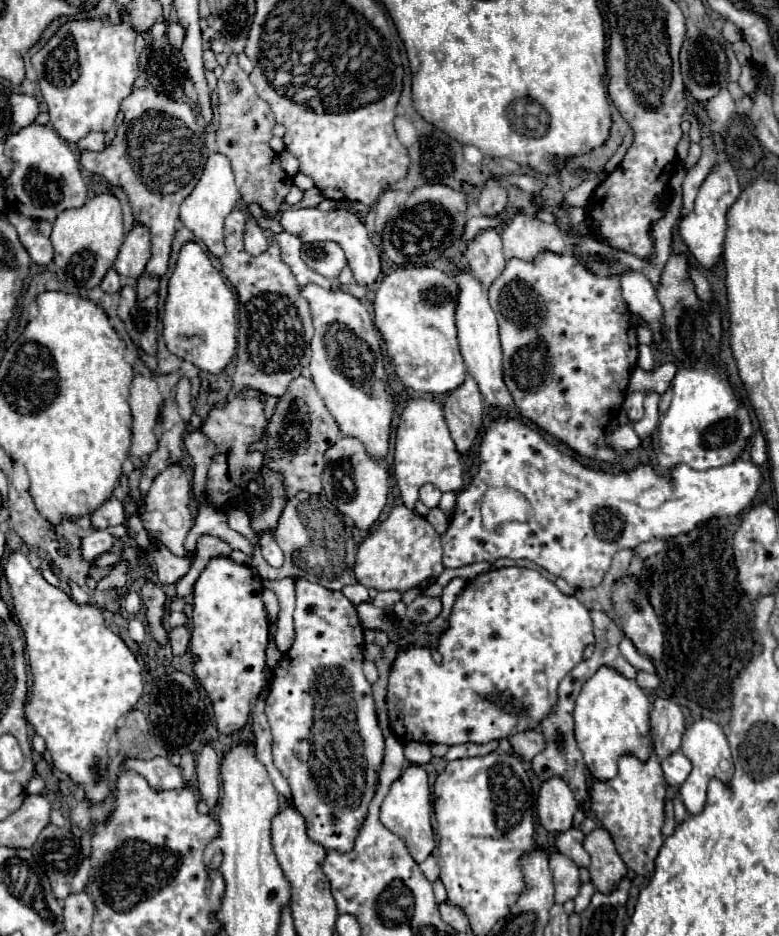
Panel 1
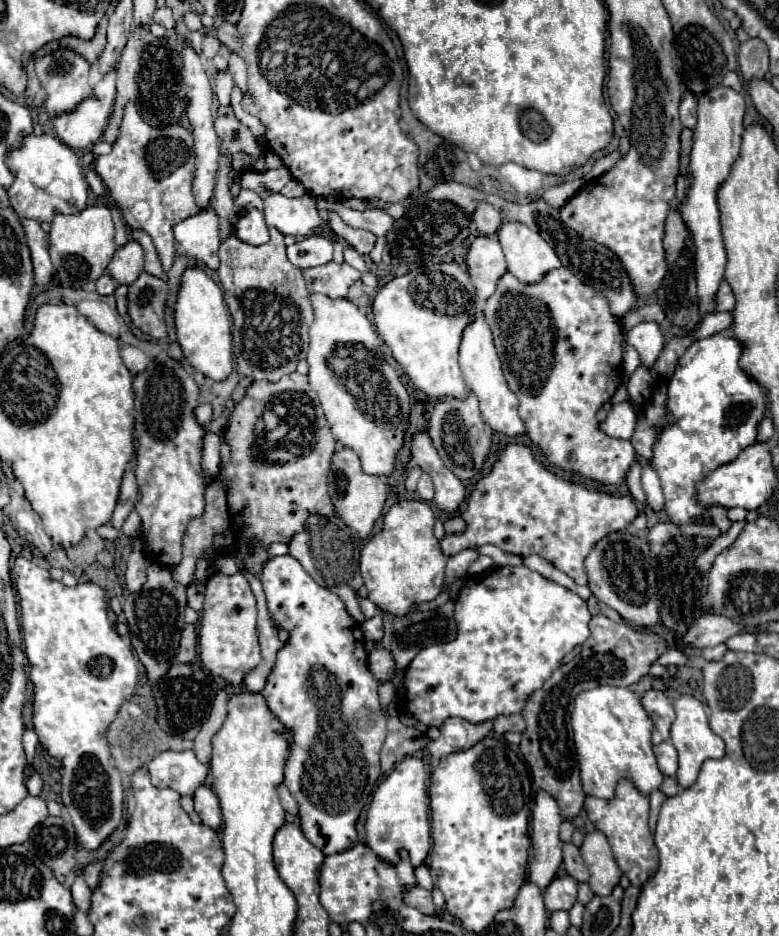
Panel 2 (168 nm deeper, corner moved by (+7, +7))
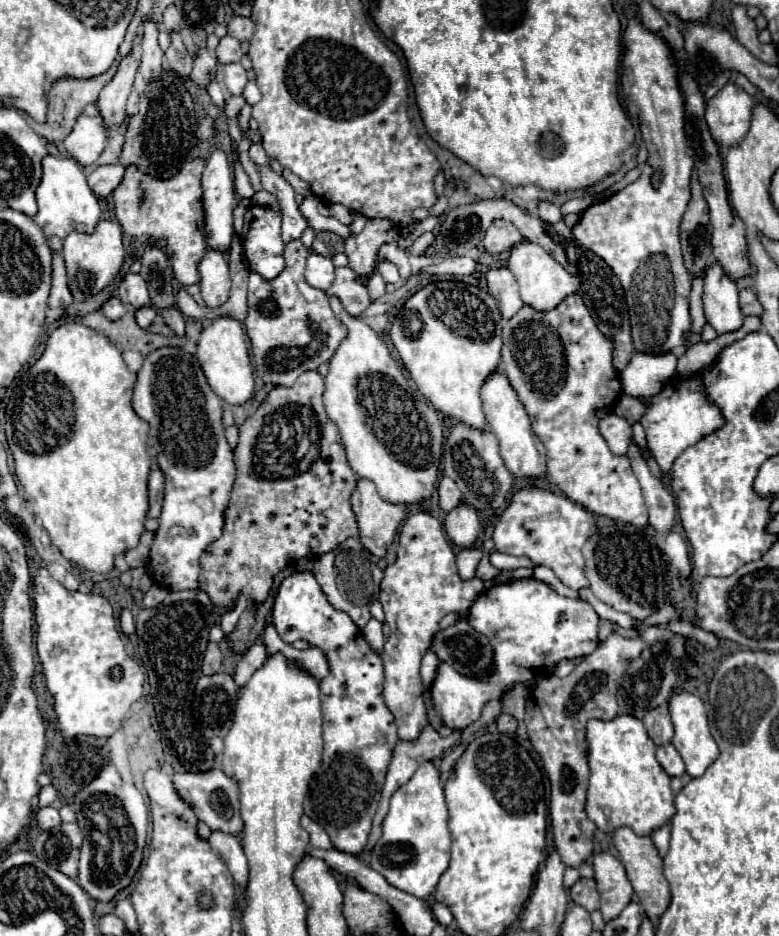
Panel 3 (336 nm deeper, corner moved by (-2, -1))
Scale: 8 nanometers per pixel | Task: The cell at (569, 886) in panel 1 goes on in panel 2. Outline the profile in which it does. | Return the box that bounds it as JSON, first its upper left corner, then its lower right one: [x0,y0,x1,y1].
[544,876,578,912]

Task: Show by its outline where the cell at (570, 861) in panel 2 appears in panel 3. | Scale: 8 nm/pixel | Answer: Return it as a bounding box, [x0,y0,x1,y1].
[569,878,599,912]

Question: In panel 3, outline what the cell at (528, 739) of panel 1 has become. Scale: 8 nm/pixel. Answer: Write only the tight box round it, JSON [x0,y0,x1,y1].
[497,714,517,736]

